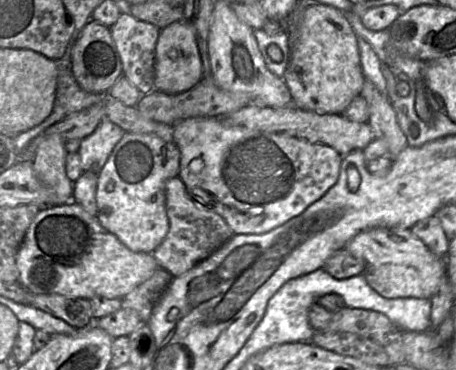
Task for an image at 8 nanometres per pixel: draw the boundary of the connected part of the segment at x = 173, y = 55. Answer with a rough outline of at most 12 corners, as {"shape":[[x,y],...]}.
{"shape":[[191,20],[160,30],[155,89],[187,91],[203,78]]}

